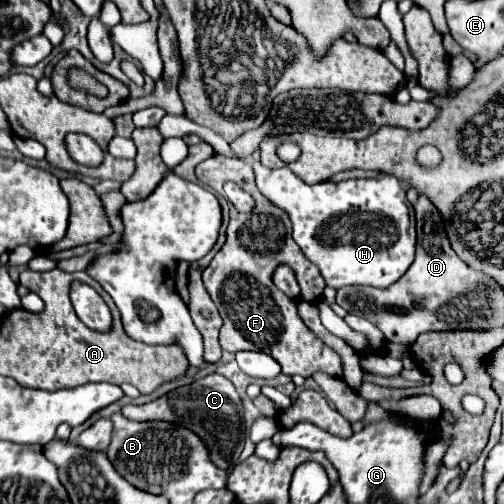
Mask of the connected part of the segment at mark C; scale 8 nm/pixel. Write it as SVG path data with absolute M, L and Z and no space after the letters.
M209 374L201 380L195 380L189 386L181 386L177 390L171 390L169 394L141 406L123 406L121 414L129 420L167 420L173 424L187 426L197 436L205 440L205 444L211 450L211 460L227 470L233 464L237 464L237 458L243 450L243 444L239 444L245 436L245 422L243 422L243 404L235 390L235 386L221 374Z

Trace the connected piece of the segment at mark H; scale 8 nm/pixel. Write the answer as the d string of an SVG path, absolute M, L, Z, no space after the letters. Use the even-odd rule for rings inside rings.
M259 160L251 162L257 186L275 206L281 206L293 222L293 238L303 254L321 270L327 286L343 288L349 284L369 284L387 288L401 278L413 264L416 253L416 221L413 207L407 202L407 190L389 174L379 178L351 178L343 182L305 184L291 170L271 170Z

